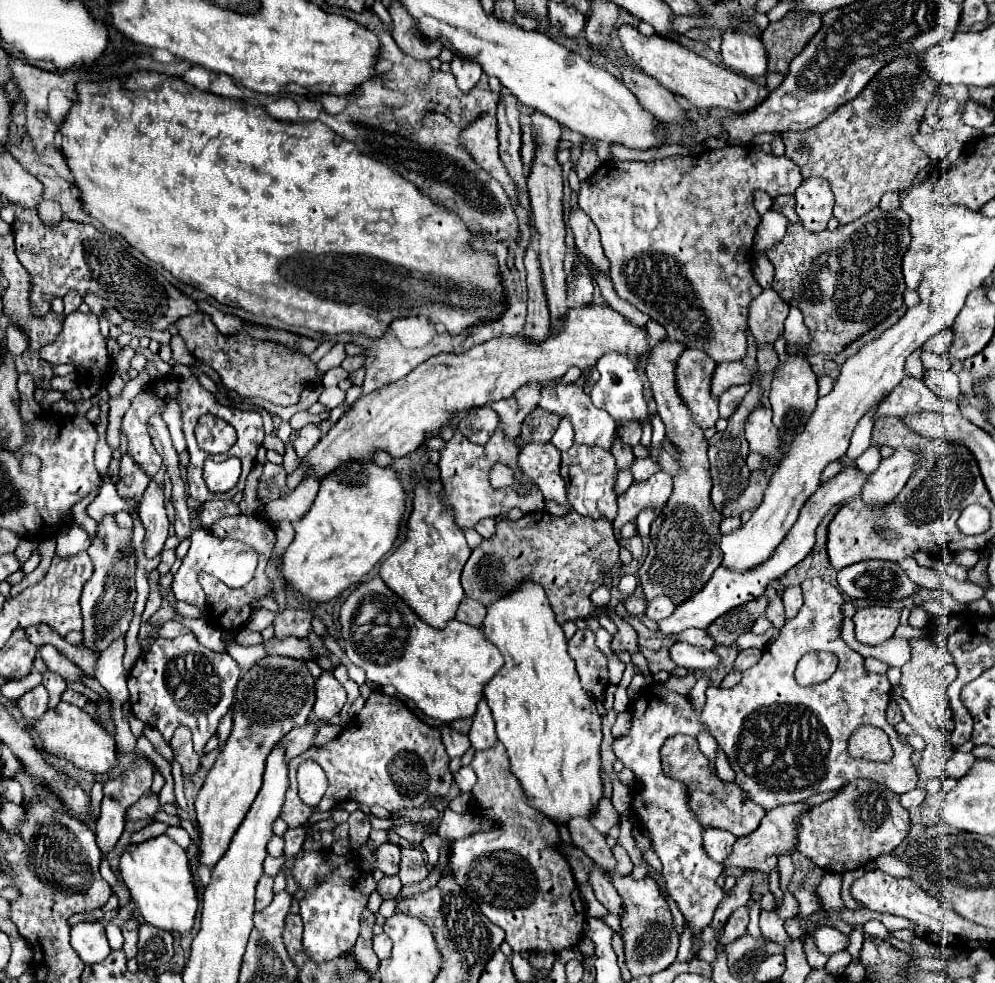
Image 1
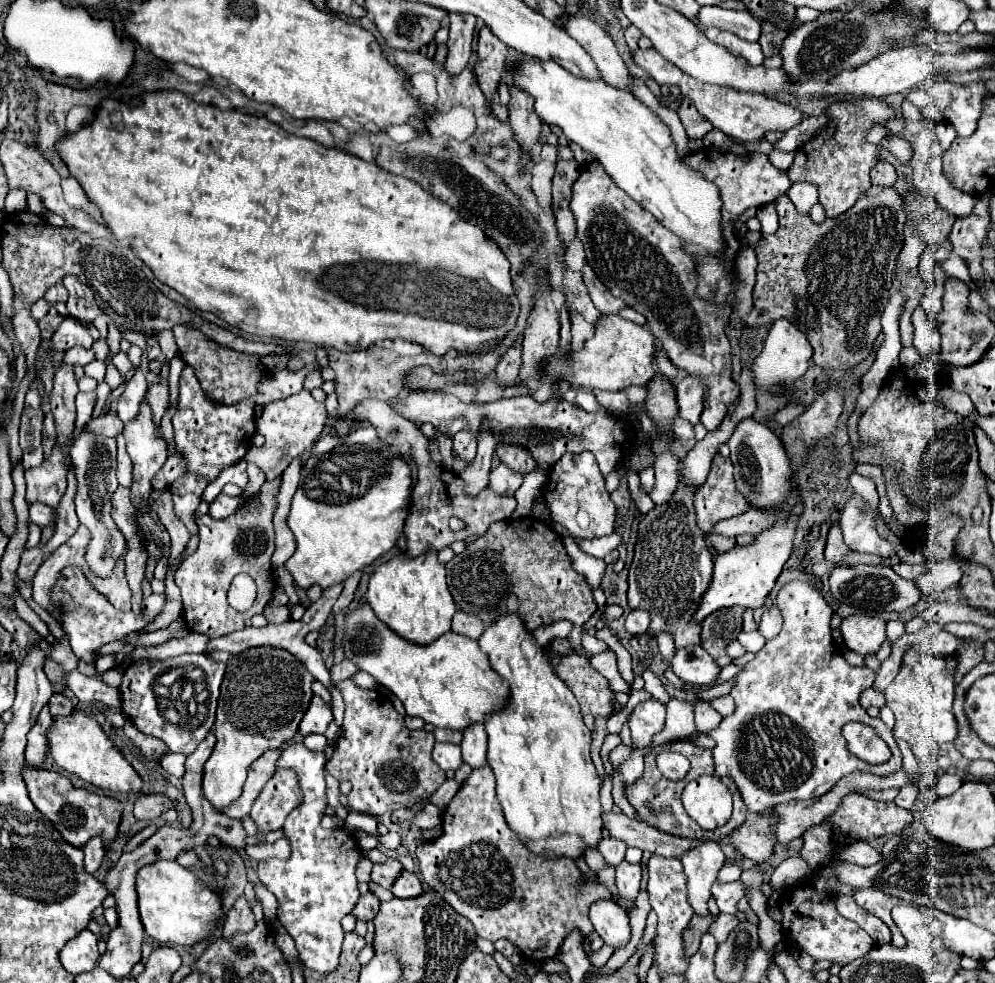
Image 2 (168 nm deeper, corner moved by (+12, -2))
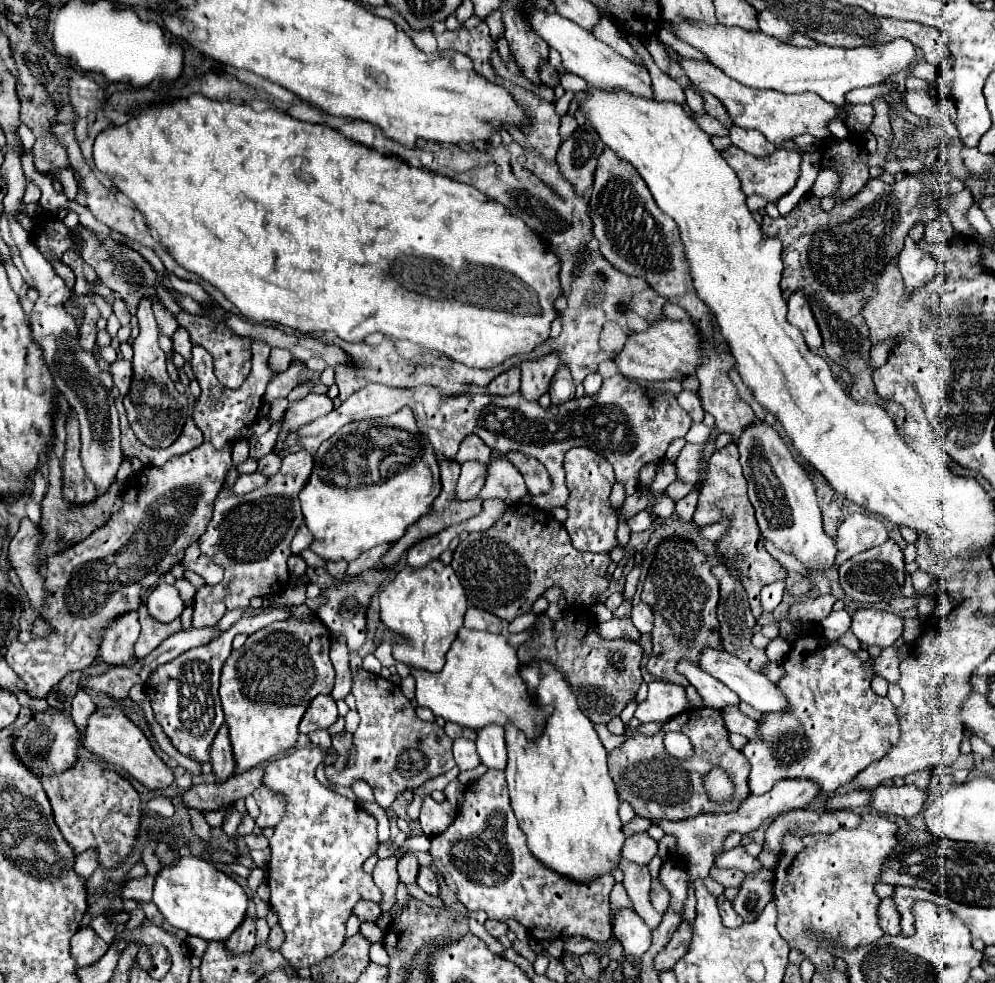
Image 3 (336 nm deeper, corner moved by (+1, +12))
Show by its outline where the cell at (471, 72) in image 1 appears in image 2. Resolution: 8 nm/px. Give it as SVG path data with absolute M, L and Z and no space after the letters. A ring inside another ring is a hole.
M450 15L450 39L448 39L448 55L444 69L454 77L460 75L468 67L468 59L472 53L472 35L474 35L476 17L474 15Z

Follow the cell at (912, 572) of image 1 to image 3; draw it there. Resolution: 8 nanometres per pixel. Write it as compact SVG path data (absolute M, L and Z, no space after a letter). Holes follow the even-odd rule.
M755 421L755 425L743 433L739 453L743 475L749 483L749 501L755 507L755 517L763 537L777 549L795 555L807 571L829 569L831 561L835 561L835 543L823 531L815 485L805 469L793 459L779 433L763 421Z

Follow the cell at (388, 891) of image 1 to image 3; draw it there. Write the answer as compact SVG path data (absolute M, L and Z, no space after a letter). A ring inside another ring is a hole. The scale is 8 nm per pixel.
M359 901L353 913L359 917L359 921L377 921L381 915L381 905L375 905L371 901Z

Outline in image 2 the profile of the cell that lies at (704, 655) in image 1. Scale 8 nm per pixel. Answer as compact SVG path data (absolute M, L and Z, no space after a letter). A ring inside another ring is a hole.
M700 645L678 649L670 667L682 681L692 683L694 687L712 685L720 671L716 661Z

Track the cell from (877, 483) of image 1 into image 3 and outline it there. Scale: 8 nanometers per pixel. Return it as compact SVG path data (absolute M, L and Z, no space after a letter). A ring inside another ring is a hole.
M855 513L849 515L835 533L835 547L837 547L837 557L835 557L835 567L843 565L847 559L853 555L867 551L871 547L877 547L889 539L885 523L881 519L875 519L867 513Z

